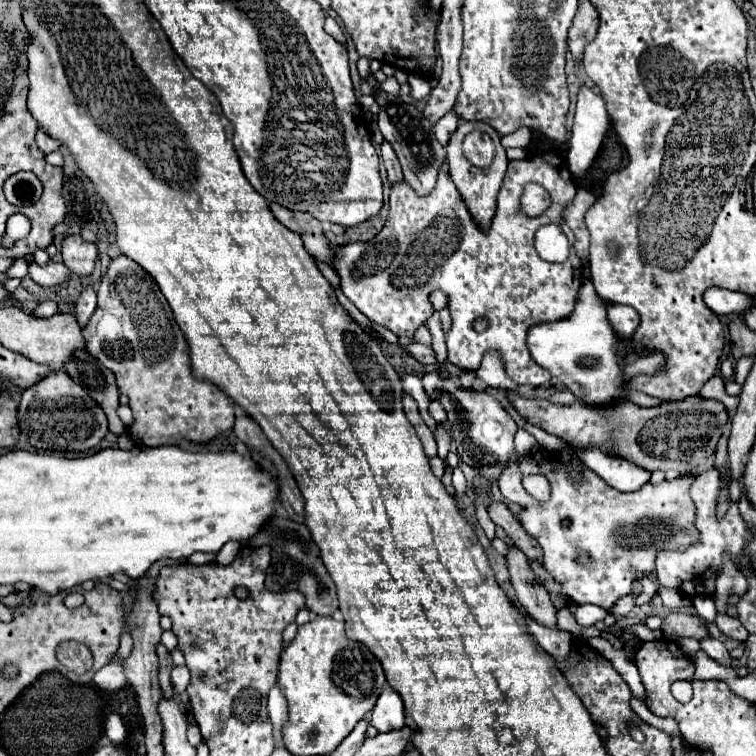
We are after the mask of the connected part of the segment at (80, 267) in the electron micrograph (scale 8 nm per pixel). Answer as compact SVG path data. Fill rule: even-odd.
M67 235L61 245L63 263L77 275L91 275L97 261L97 245L85 241L81 235Z

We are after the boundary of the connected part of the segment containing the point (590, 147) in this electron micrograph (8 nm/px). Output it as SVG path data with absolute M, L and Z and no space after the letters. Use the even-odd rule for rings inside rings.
M581 85L577 95L577 113L567 153L569 171L579 177L595 161L605 133L609 129L609 115L601 95L595 95L589 87Z

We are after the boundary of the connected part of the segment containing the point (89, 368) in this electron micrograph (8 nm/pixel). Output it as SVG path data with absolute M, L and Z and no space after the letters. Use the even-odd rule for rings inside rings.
M77 349L69 363L65 363L63 371L73 377L81 387L87 387L89 395L103 407L109 419L109 431L117 437L125 431L125 425L117 417L119 407L119 389L115 385L115 375L97 363L87 349Z

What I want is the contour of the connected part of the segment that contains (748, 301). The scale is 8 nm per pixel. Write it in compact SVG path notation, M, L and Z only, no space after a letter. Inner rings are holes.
M711 287L703 293L703 301L707 303L709 309L717 315L729 315L729 313L743 313L753 305L753 299L745 293L739 291L729 291L729 289L719 289Z

